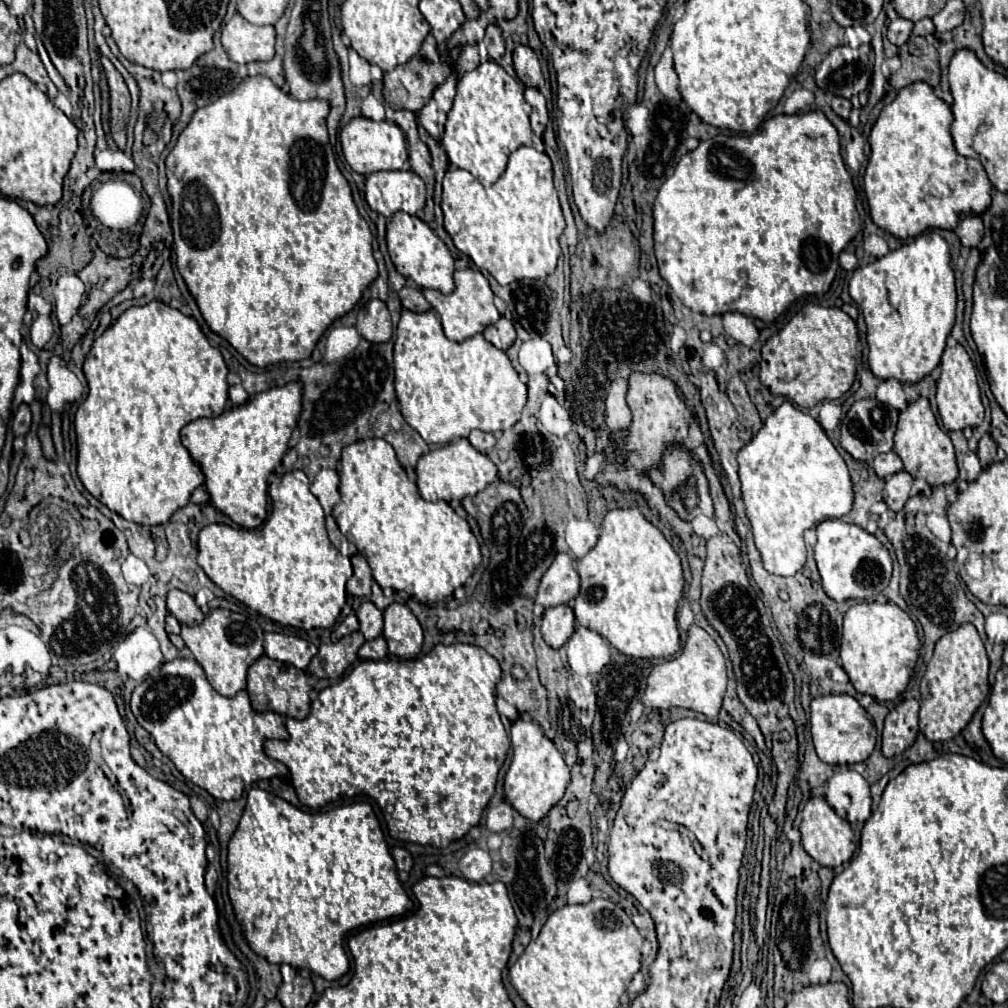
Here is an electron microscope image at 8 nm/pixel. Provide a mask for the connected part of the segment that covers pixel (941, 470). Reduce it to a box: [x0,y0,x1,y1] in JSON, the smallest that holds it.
[894,397,958,487]

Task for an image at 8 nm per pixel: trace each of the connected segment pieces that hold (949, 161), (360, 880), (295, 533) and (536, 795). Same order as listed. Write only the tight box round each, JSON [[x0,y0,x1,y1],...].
[[864,81,992,239],[228,789,412,981],[198,471,352,629],[504,715,570,821]]

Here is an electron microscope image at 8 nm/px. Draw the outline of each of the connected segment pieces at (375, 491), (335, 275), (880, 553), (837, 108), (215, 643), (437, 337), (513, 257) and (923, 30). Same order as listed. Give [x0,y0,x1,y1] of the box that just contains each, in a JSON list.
[[332,439,480,605],[166,75,376,367],[814,519,892,601],[832,97,852,119],[180,609,264,697],[394,309,526,443],[442,147,566,285],[912,19,934,37]]

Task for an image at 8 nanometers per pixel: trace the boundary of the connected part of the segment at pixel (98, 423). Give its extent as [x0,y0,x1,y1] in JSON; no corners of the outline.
[76,301,228,525]

